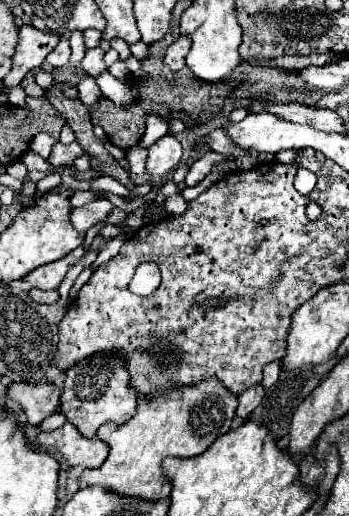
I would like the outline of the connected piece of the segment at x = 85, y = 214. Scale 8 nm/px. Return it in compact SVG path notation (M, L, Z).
M95 198L93 202L81 206L81 208L71 208L71 224L79 232L87 232L91 226L103 222L115 208L107 198Z

